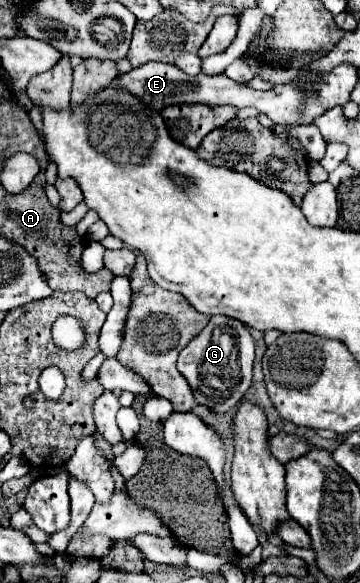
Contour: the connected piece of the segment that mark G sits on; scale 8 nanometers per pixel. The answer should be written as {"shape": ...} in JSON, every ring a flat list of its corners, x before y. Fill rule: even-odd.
{"shape":[[215,315,199,333,199,337,195,337,179,353,177,369,187,379,199,405,209,407,215,415,225,415,233,405,237,405,245,397,253,377,253,361,255,345,247,327,231,317]]}

